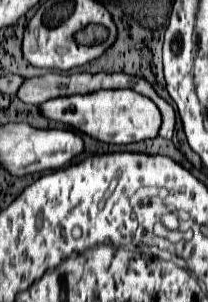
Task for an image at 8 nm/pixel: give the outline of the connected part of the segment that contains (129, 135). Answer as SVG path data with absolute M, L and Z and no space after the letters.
M129 88L99 90L95 94L53 98L53 100L43 102L39 106L39 112L47 120L63 122L63 124L75 128L77 132L87 134L87 136L91 136L99 142L107 142L107 144L131 144L131 142L155 138L159 124L161 124L157 106L149 98L137 94Z

